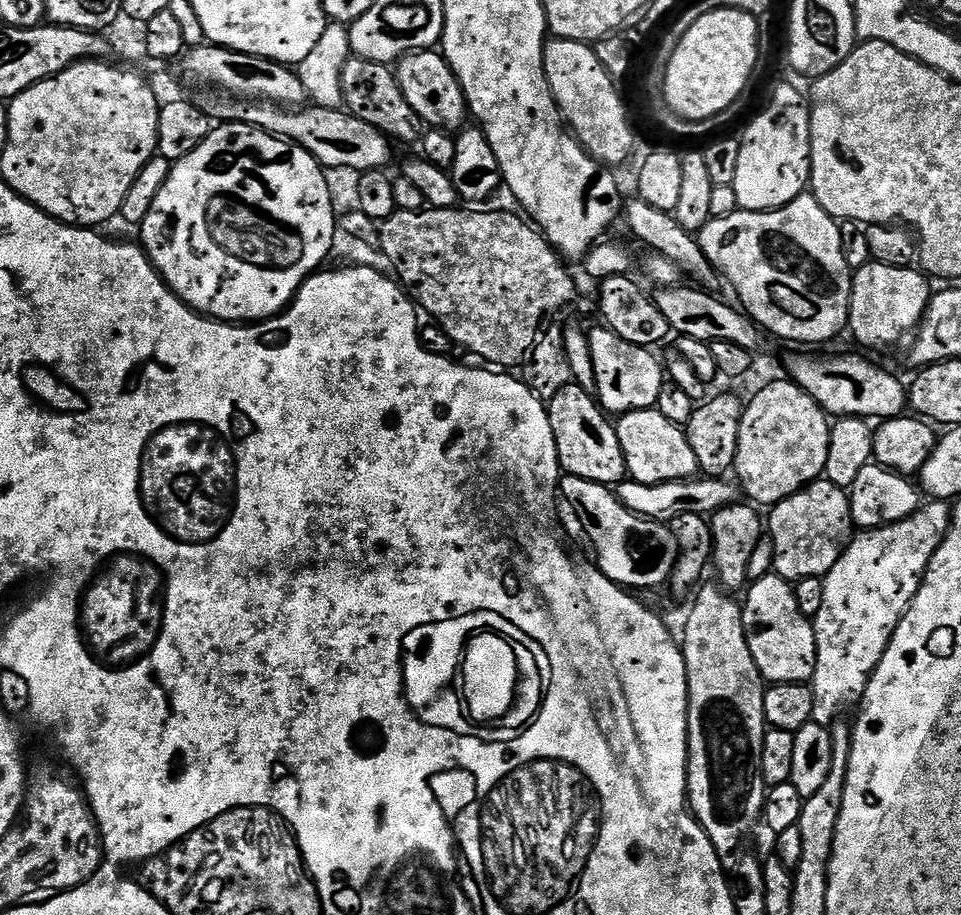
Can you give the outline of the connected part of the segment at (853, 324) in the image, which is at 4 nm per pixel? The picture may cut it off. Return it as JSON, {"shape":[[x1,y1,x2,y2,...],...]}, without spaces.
{"shape":[[869,262,866,266,855,269,852,278,852,301,848,311,848,328,853,338,864,348,888,348,891,344,898,343,908,331,909,335,924,319,924,312,928,309,928,283,929,277,915,267,899,268]]}

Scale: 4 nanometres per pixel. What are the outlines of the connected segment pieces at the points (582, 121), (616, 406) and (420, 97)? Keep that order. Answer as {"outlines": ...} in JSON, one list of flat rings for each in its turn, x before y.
{"outlines":[[[552,38,544,46,544,69,550,90,577,140,595,160,604,166,617,166,632,152,636,136,624,109,617,81,603,68,595,47,583,40]],[[607,326,599,327,589,331,587,335,594,364,594,377,597,378,595,396,600,407,608,414,656,408,666,383,666,368,663,363,656,361,657,353,618,338,618,334,611,332]],[[421,50,407,55,399,61,395,73,402,94,406,94,406,102,410,102,410,106,414,106,414,110,429,129,456,134,465,127,470,113,464,91,456,75,452,73,448,61,439,51]]]}

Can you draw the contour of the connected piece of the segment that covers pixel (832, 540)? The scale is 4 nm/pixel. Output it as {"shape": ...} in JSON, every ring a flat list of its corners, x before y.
{"shape":[[826,478,813,480,769,512,772,513,766,516,766,532,774,546,774,572,789,582,827,576,854,535,849,493]]}

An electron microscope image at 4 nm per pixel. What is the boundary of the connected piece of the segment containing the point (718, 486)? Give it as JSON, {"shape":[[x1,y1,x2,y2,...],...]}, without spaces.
{"shape":[[625,478,615,485,614,491,622,506,632,511,633,514,643,516,648,520,671,522,682,514,698,514,707,517,728,504,737,503,737,485,727,484,728,482,724,478,693,478,671,480,665,484,643,484,637,480]]}

